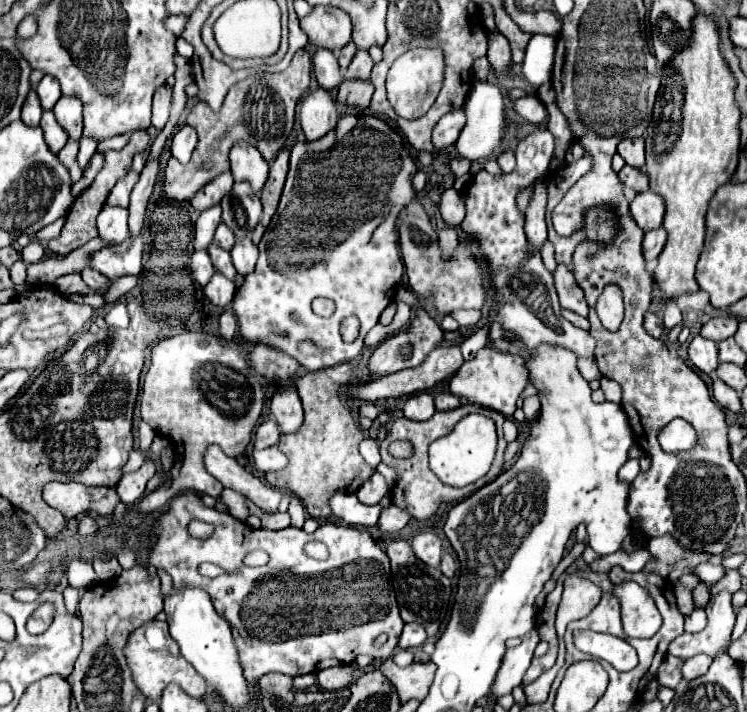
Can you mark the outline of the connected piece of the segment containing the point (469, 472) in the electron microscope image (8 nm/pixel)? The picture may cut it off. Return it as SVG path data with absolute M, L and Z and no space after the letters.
M469 414L455 424L451 434L435 440L429 446L429 462L431 462L431 470L445 484L467 486L471 482L477 482L479 478L483 478L489 472L489 468L493 466L493 460L495 460L495 450L497 450L497 434L495 434L493 420L489 420L481 414Z

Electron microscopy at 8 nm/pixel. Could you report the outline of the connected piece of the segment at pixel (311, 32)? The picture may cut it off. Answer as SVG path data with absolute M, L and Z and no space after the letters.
M315 6L309 16L301 18L301 28L315 46L333 52L341 50L351 38L351 18L339 8Z

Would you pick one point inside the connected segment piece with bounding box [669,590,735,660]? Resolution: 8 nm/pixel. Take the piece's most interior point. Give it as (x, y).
(719, 611)

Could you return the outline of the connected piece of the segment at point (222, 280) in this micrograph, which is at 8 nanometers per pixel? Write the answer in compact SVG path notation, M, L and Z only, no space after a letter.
M215 272L213 278L209 280L209 284L203 288L203 292L213 304L229 306L235 296L235 284L231 284L231 280L227 276L223 276L221 272Z

